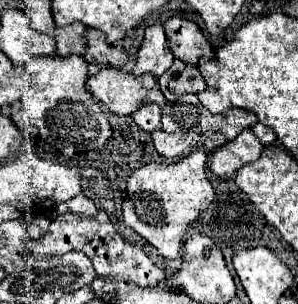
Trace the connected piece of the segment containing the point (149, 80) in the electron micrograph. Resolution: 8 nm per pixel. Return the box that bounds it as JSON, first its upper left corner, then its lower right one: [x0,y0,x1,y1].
[88,66,166,116]

